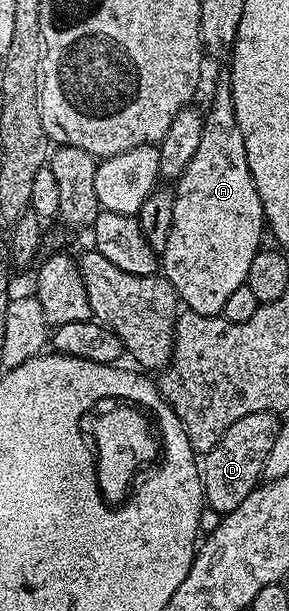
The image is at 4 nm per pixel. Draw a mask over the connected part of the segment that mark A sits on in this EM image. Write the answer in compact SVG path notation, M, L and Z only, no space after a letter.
M218 78L216 93L204 116L201 142L194 158L175 184L174 218L166 247L160 255L163 276L175 287L177 298L192 313L219 316L231 292L247 282L254 255L262 247L262 231L265 232L264 205L254 186L249 161L246 159L245 137L237 126L233 107L231 78Z

